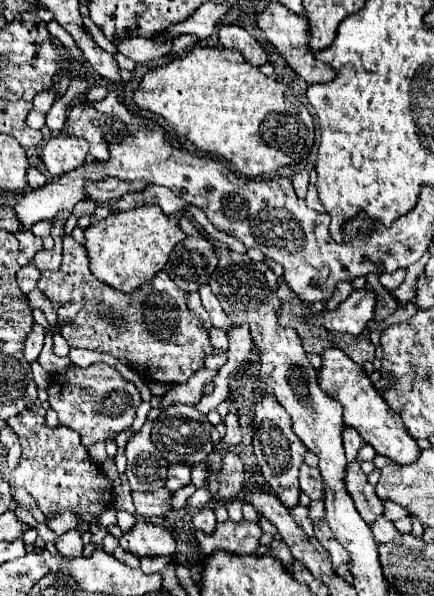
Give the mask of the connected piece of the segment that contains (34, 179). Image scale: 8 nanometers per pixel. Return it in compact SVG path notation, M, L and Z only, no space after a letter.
M28 168L26 176L28 176L28 186L34 188L34 190L42 188L46 184L46 176L40 170L36 170L36 168Z

